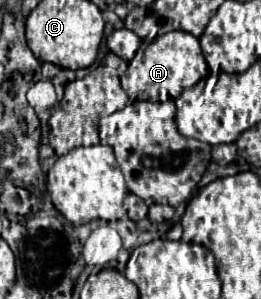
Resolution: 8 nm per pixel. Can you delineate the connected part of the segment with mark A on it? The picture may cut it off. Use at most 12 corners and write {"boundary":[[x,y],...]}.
{"boundary":[[155,38],[120,82],[131,102],[177,99],[207,74],[199,38]]}

